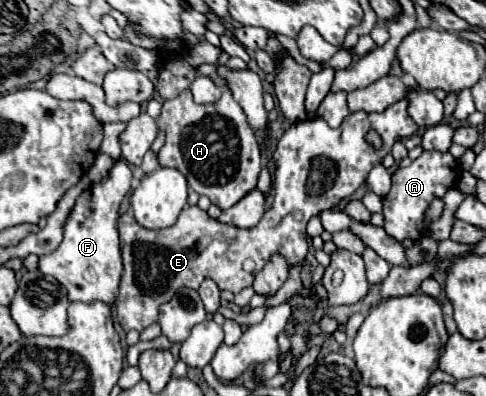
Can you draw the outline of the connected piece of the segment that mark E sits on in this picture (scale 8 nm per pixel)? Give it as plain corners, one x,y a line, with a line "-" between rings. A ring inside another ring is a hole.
405,99
385,109
385,113
353,113
337,129
331,129
321,117
293,123
283,133
273,153
273,205
253,229
223,225
199,207
185,207
177,223
165,229
145,229
131,213
123,213
119,217
123,275
115,299
115,313
121,327
125,331
143,331
157,321
159,307
177,295
171,291
181,291
185,287
199,289
205,279
213,279
221,291
227,289
231,293
251,287
253,273
245,271
247,259
255,263
255,271
261,271
273,253
283,255
289,267
303,267
307,255
305,227
309,219
335,209
343,199
349,199
357,187
365,183
369,171
391,153
393,143
397,139
407,139
417,131
419,125
409,117
-
369,129
381,133
381,149
373,149
367,143
365,135
-
149,245
157,245
157,249
145,249

